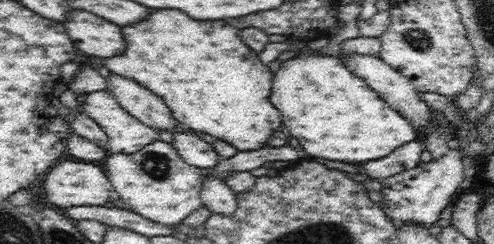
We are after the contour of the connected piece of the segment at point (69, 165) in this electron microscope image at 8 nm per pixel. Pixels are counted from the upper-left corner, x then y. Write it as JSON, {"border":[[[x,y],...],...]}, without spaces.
{"border":[[[78,159],[56,162],[45,173],[44,195],[52,205],[59,205],[60,207],[103,206],[108,201],[118,199],[116,190],[104,172],[104,166],[94,162],[84,162]]]}

